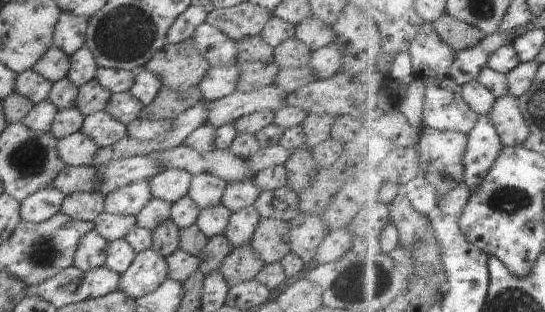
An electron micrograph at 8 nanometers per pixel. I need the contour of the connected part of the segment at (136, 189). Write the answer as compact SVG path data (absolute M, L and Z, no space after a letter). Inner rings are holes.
M149 182L126 184L105 195L104 211L115 215L136 216L152 198Z

